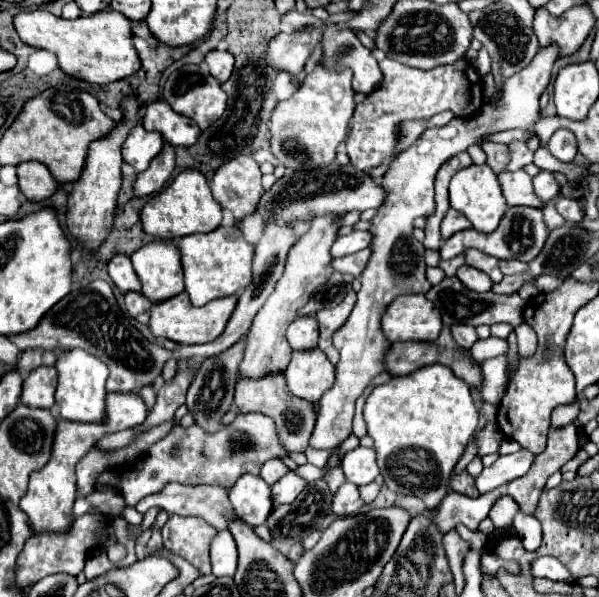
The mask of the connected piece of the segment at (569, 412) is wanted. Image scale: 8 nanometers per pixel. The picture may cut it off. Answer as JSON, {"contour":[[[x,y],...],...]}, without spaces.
{"contour":[[[576,402],[576,406],[558,406],[554,410],[554,424],[558,424],[562,428],[562,426],[568,426],[570,422],[574,422],[578,416],[578,406],[580,406],[580,402]]]}

